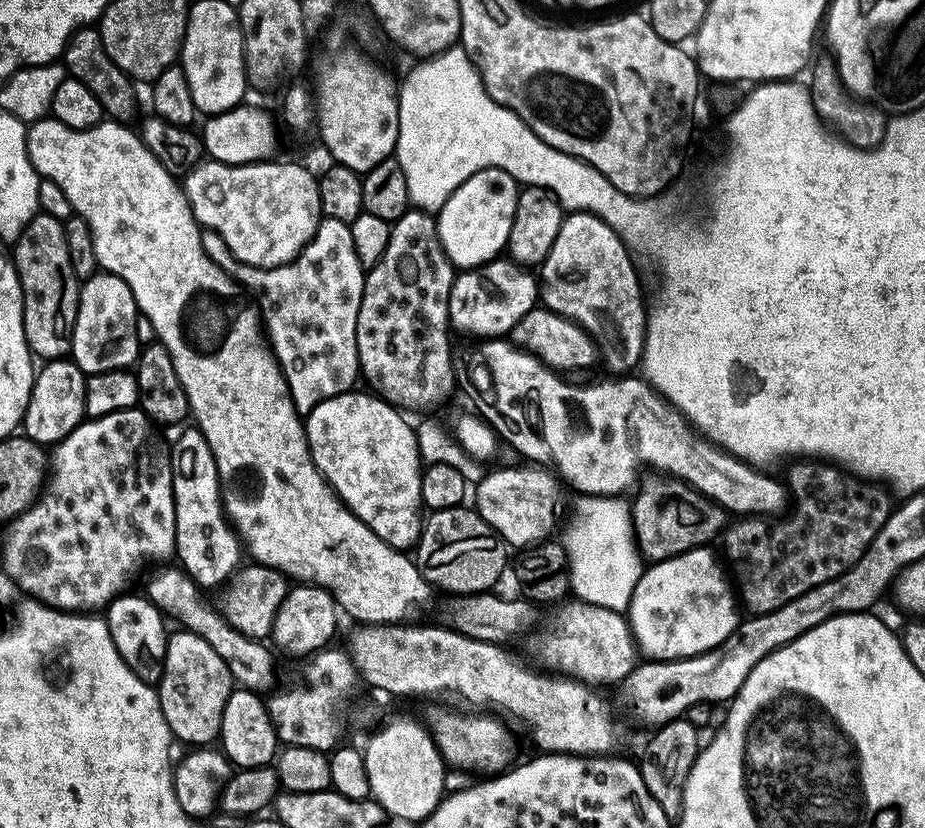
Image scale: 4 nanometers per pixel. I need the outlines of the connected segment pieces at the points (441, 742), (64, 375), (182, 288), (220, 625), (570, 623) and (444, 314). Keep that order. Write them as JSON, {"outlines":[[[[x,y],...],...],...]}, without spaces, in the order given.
{"outlines":[[[[432,708],[428,712],[426,727],[444,763],[449,769],[460,769],[467,774],[499,774],[505,771],[517,759],[516,740],[511,730],[500,721],[503,719],[495,715],[468,712],[455,712],[452,708]]],[[[61,358],[39,365],[36,381],[22,421],[23,435],[41,446],[55,446],[86,419],[86,382],[88,376],[71,360]]],[[[45,118],[31,121],[27,125],[28,137],[26,138],[26,150],[34,170],[41,178],[54,182],[60,189],[65,191],[66,198],[70,201],[73,213],[80,216],[90,226],[90,234],[94,238],[94,254],[96,263],[103,271],[112,272],[134,294],[139,315],[150,318],[150,322],[156,331],[156,339],[170,354],[170,362],[174,362],[174,370],[178,373],[178,382],[182,382],[182,390],[186,390],[188,399],[188,411],[195,427],[200,429],[201,434],[206,438],[210,450],[214,454],[214,462],[218,466],[218,478],[220,479],[220,495],[224,502],[224,515],[228,517],[229,524],[240,537],[243,547],[252,555],[251,559],[258,564],[265,564],[267,568],[273,568],[283,572],[285,576],[301,584],[317,584],[324,588],[333,598],[336,599],[339,611],[344,612],[350,619],[356,620],[357,625],[361,624],[398,624],[407,621],[428,599],[434,595],[434,589],[426,577],[420,572],[420,567],[415,559],[407,551],[390,546],[366,526],[349,508],[340,501],[339,496],[333,491],[330,485],[324,481],[324,476],[317,470],[312,461],[308,439],[304,433],[304,420],[301,413],[297,412],[294,402],[288,393],[286,380],[280,370],[280,364],[273,356],[271,347],[266,343],[262,335],[262,320],[255,307],[247,308],[240,301],[242,289],[232,277],[223,272],[212,259],[202,250],[202,231],[200,224],[194,218],[190,210],[190,202],[186,198],[181,181],[150,154],[135,131],[132,132],[127,123],[117,122],[111,118],[105,118],[100,123],[86,130],[74,130],[62,122]]],[[[172,566],[157,567],[153,571],[157,572],[148,580],[146,595],[154,607],[159,608],[165,617],[172,619],[173,616],[180,623],[177,625],[181,629],[206,638],[206,642],[210,642],[210,647],[218,653],[218,658],[226,662],[226,670],[230,670],[233,681],[239,687],[248,688],[257,694],[267,693],[277,683],[275,682],[276,668],[272,665],[273,649],[267,643],[252,640],[249,636],[244,636],[238,630],[234,630],[234,626],[230,626],[230,622],[226,622],[226,618],[221,616],[213,605],[211,608],[204,601],[205,593],[200,585],[195,584],[188,577],[187,572],[179,567],[176,567],[177,569],[168,567]]],[[[568,598],[559,605],[561,607],[552,616],[552,633],[536,648],[536,656],[543,667],[552,674],[563,674],[571,679],[579,680],[581,684],[600,686],[596,684],[619,685],[636,669],[638,649],[627,619],[614,610],[606,610],[602,606],[588,604],[584,600]]],[[[409,210],[402,214],[392,224],[392,233],[390,242],[386,242],[386,254],[382,254],[380,259],[373,268],[367,269],[364,277],[364,293],[362,294],[362,306],[358,306],[358,358],[360,359],[360,371],[363,379],[369,380],[371,391],[379,396],[382,400],[387,400],[389,404],[395,404],[401,410],[412,412],[424,412],[427,408],[432,408],[435,404],[440,404],[453,391],[457,391],[456,382],[456,360],[454,352],[452,356],[452,344],[448,341],[448,332],[450,325],[448,323],[448,303],[450,302],[450,290],[454,279],[454,269],[451,262],[446,258],[442,250],[442,242],[438,238],[438,226],[436,225],[436,216],[430,212],[421,212],[419,210]]]]}

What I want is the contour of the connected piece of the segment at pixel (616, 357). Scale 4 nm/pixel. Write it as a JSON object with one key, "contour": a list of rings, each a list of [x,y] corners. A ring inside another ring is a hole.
{"contour":[[[569,212],[564,217],[558,230],[558,238],[554,238],[554,246],[550,246],[550,254],[538,268],[540,285],[539,299],[543,307],[573,320],[591,334],[592,341],[598,349],[599,359],[612,374],[628,374],[632,368],[644,359],[644,339],[648,325],[648,309],[646,294],[640,289],[640,276],[632,265],[630,250],[622,242],[622,238],[602,218],[589,212]]]}

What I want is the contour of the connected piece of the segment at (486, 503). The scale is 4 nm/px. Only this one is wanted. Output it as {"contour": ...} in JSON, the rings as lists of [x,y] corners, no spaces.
{"contour":[[[547,467],[496,468],[476,484],[474,511],[503,538],[509,549],[527,550],[547,541],[560,516],[559,479]]]}

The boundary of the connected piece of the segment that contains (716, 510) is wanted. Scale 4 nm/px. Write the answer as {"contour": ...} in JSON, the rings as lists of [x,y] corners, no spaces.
{"contour":[[[652,474],[649,480],[641,479],[631,497],[632,533],[636,536],[636,548],[645,561],[655,562],[674,558],[678,554],[688,552],[692,548],[702,548],[711,545],[712,539],[719,537],[726,527],[725,509],[714,501],[706,499],[701,492],[696,492],[682,480],[673,480],[671,476]]]}

